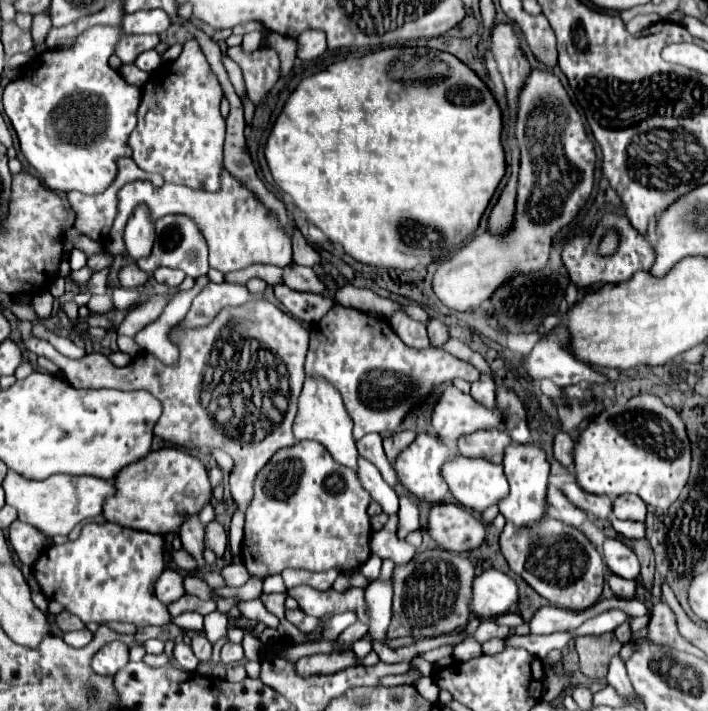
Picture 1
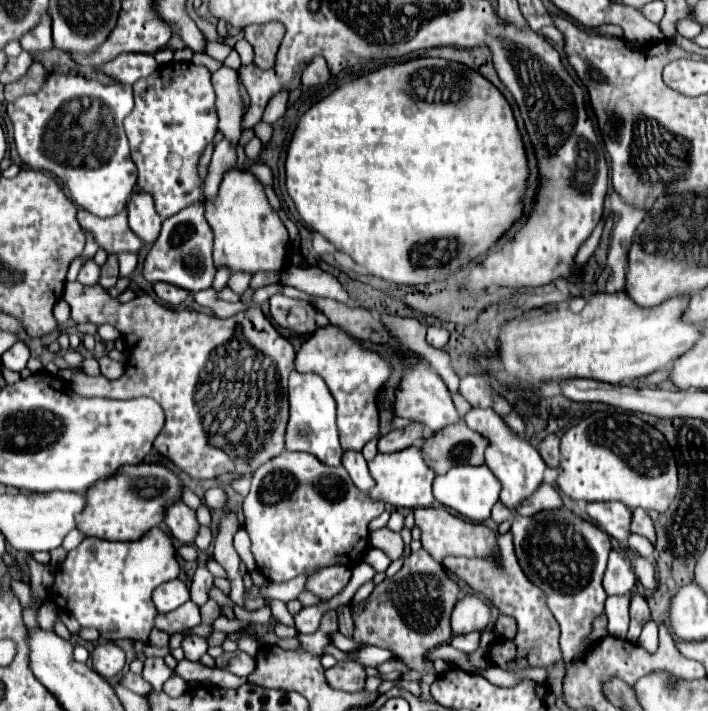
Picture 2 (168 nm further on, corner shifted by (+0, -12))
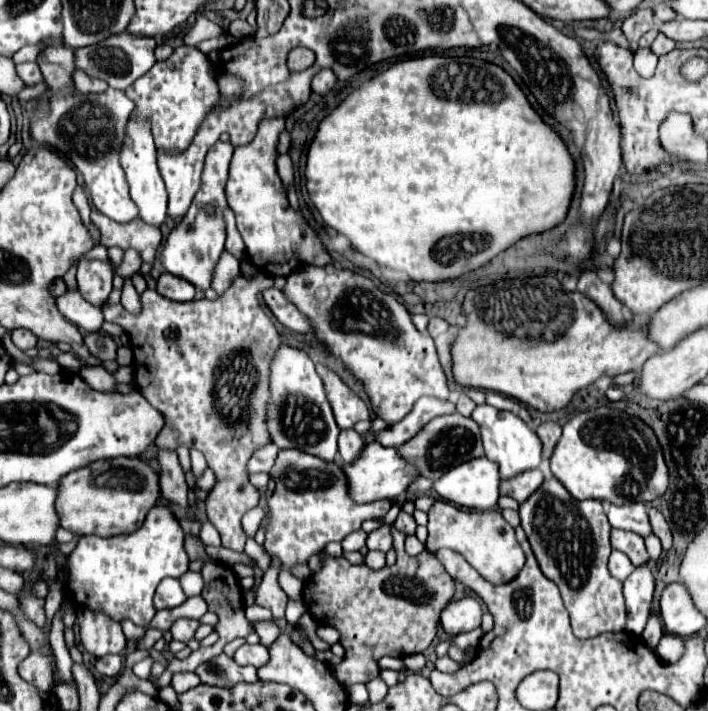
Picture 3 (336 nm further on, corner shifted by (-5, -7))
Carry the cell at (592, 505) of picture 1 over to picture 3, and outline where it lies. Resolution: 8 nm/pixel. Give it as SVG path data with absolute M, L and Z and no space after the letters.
M628 503L628 505L608 505L608 521L616 529L626 529L634 531L642 537L650 535L650 523L648 523L648 513L642 503Z

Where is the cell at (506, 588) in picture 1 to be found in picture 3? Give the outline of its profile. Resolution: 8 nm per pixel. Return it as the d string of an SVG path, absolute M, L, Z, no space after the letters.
M462 597L452 601L450 605L446 605L440 617L442 629L450 637L478 629L480 621L482 621L482 607L474 597Z

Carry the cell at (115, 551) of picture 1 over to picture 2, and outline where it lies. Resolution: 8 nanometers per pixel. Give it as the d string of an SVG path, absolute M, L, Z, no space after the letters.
M151 528L141 540L133 542L85 538L59 566L51 594L59 608L71 610L81 626L97 628L103 640L129 638L145 642L157 616L151 592L177 576L179 562L171 538L161 528Z

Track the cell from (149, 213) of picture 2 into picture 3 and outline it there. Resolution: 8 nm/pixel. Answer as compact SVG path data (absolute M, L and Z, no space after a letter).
M128 121L126 129L128 129L128 133L124 139L120 161L122 161L122 167L126 171L126 179L130 185L130 197L140 211L140 219L148 225L160 227L166 221L168 195L166 195L166 187L164 187L164 181L162 181L158 165L156 165L156 147L154 147L154 141L150 135L150 127L146 127L146 123Z

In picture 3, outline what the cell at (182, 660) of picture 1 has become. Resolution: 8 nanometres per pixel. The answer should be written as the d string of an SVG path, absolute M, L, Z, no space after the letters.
M220 653L218 657L214 657L214 659L198 665L196 675L200 677L202 683L216 685L216 687L226 687L226 685L230 687L230 685L240 683L240 681L246 681L246 683L258 681L254 667L250 667L250 665L240 667L226 653Z

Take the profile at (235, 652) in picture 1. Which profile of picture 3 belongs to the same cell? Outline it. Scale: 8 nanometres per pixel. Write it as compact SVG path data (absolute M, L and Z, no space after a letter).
M244 643L240 649L236 649L234 653L234 661L240 665L254 665L254 667L262 667L268 661L268 649L264 645L248 645Z

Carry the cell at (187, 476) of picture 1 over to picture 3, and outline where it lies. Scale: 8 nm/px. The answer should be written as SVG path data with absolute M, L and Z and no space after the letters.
M138 457L106 459L106 463L92 463L82 471L72 471L58 485L62 495L58 497L58 515L62 515L62 527L76 535L100 535L114 537L134 533L146 513L160 499L160 475Z

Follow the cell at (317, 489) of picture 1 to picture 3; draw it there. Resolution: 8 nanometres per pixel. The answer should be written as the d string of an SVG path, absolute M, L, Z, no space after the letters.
M282 449L278 453L278 459L276 459L274 467L270 469L270 483L268 483L268 489L266 489L266 503L268 503L266 517L268 517L268 523L266 523L264 549L270 555L278 557L282 561L284 569L292 569L294 565L308 563L308 559L312 555L316 555L318 551L322 551L328 543L342 541L352 531L360 529L360 525L366 519L384 517L388 513L388 509L392 507L392 501L388 501L388 499L358 505L350 497L348 485L340 479L334 479L336 475L342 475L342 473L334 473L334 471L344 471L344 469L334 461L324 461L316 455L310 455L310 453L304 453L304 451L298 451L298 449Z

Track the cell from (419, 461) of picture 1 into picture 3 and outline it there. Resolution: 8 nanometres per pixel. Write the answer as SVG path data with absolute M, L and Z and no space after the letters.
M368 443L362 451L362 459L358 463L346 467L346 477L350 479L350 497L356 503L372 503L378 499L396 499L408 493L410 483L420 477L416 465L408 463L396 447L382 447L380 443Z

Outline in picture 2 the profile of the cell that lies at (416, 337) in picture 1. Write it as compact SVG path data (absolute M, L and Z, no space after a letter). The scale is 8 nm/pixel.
M513 410L509 416L503 416L503 420L509 424L509 428L513 430L513 432L517 432L519 436L523 436L523 430L525 430L525 426L523 426L523 418Z

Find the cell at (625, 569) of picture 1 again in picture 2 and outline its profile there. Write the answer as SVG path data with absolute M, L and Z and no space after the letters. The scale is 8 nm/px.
M619 552L609 554L609 564L603 578L603 588L609 596L613 594L629 594L637 582L637 576L633 568L627 564L627 560Z

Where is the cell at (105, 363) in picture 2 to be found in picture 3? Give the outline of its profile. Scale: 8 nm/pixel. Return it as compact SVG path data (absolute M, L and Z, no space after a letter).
M88 333L86 335L86 347L90 355L98 357L100 361L116 361L116 343L106 333Z

